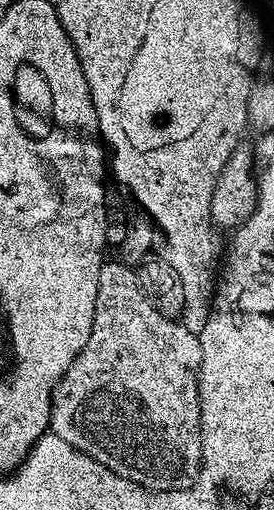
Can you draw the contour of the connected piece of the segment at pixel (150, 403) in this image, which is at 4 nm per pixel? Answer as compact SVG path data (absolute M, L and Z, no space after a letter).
M121 262L103 263L98 279L98 297L96 298L96 314L92 322L92 334L65 376L58 381L58 387L54 389L54 406L50 410L49 431L64 438L68 446L96 458L96 462L120 474L120 478L128 478L150 492L171 492L188 488L198 479L198 471L202 469L202 423L200 422L200 390L198 389L201 365L202 344L198 341L198 336L192 334L192 330L185 328L178 320L170 320L164 314L160 314L156 306L152 306L152 302L140 286L137 271L131 265Z

